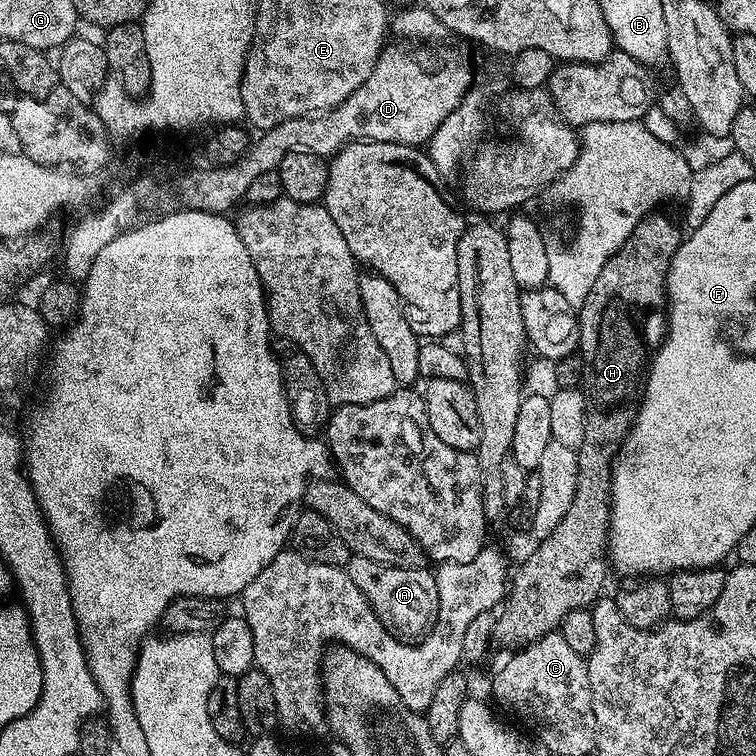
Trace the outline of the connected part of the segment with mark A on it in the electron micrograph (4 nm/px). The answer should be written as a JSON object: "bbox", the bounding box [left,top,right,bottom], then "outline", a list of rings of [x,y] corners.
{"bbox":[346,556,440,637],"outline":[[[352,556],[346,565],[346,571],[354,586],[358,586],[360,593],[368,600],[376,617],[397,637],[419,637],[436,623],[436,615],[440,609],[438,586],[435,575],[427,567],[389,568],[370,558]]]}

